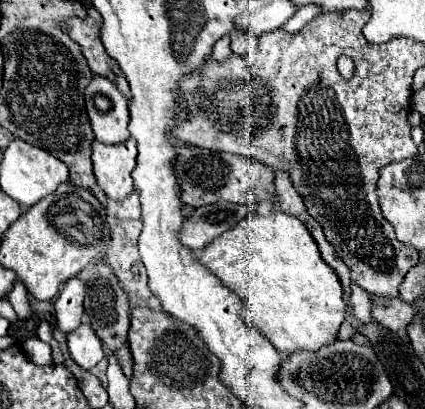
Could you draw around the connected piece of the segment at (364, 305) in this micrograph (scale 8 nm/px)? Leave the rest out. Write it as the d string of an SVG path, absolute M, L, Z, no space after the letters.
M351 285L351 295L349 295L349 303L353 305L353 315L357 317L359 323L371 323L371 297L365 289L361 289L359 285Z

